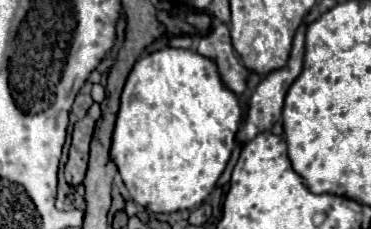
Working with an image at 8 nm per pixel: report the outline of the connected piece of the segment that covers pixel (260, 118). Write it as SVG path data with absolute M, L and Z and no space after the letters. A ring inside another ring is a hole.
M303 22L299 28L297 28L297 34L293 38L293 50L291 50L291 56L289 56L289 62L285 68L277 70L277 72L271 72L259 86L257 90L251 94L251 108L249 108L249 116L247 116L247 124L241 126L237 138L241 142L247 142L247 140L253 140L257 134L265 132L265 130L271 130L273 124L281 118L281 110L283 110L283 100L285 100L285 94L289 90L289 86L297 80L297 76L301 74L303 70L303 56L305 56L305 28L307 24Z

